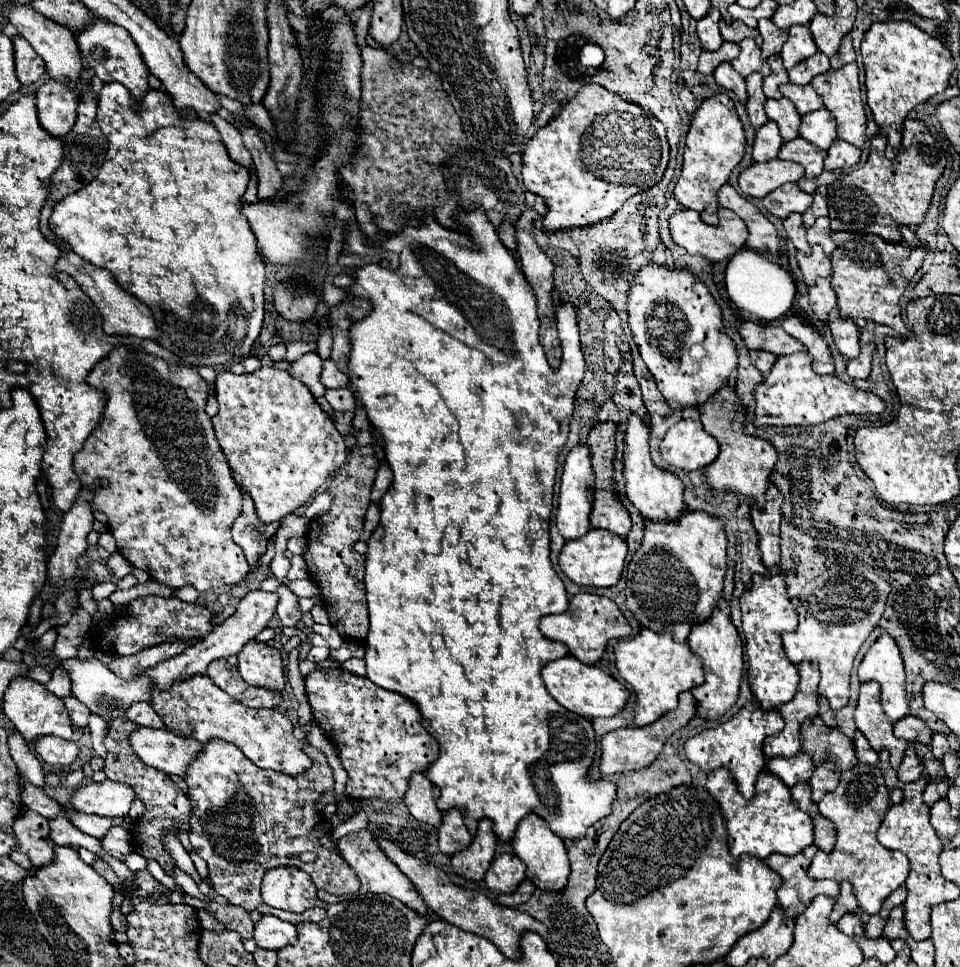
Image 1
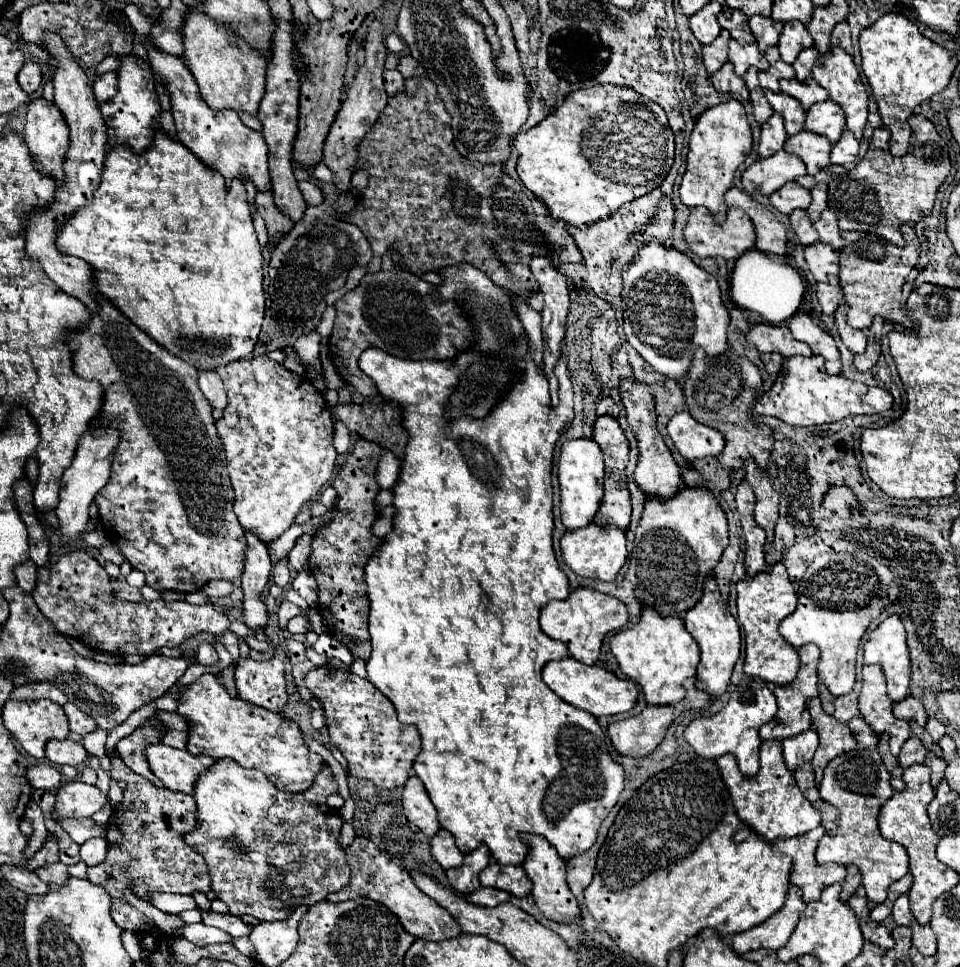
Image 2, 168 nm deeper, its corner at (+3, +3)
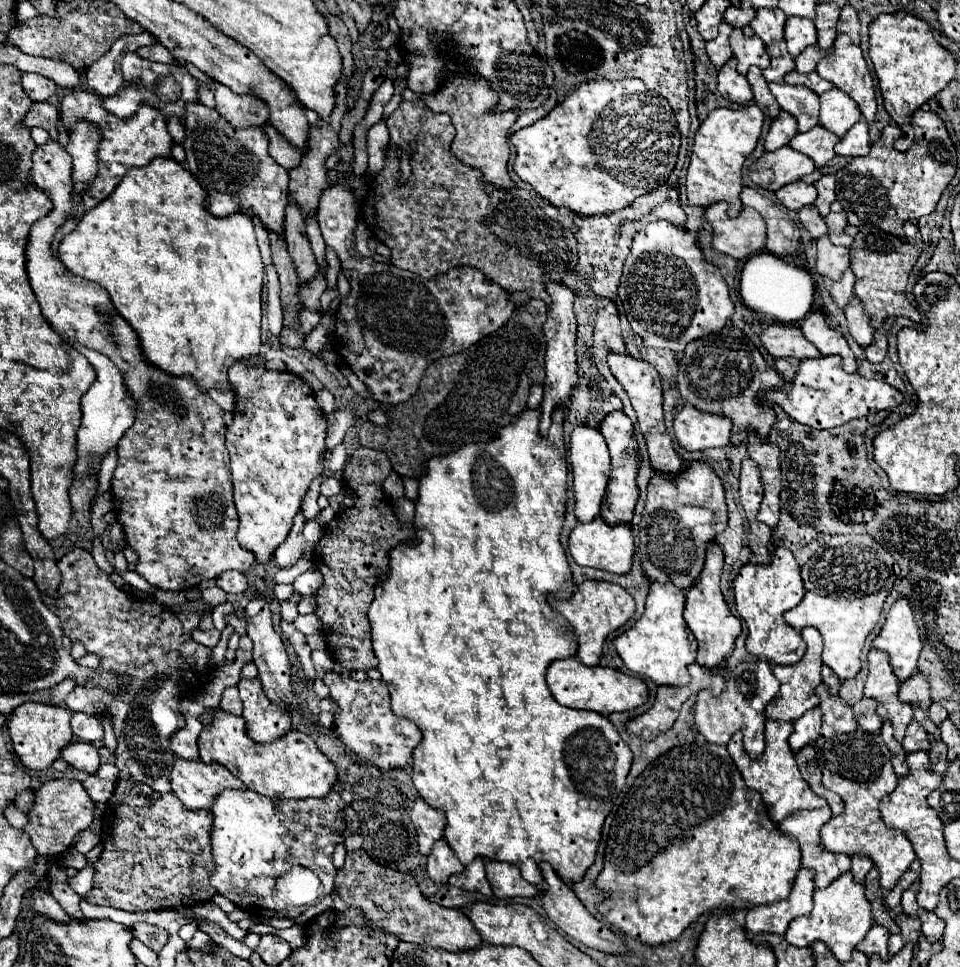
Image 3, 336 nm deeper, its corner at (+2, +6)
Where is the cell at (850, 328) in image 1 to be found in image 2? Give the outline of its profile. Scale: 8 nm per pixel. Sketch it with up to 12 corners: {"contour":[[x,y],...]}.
{"contour":[[838,323],[838,333],[852,353],[866,351],[866,333]]}

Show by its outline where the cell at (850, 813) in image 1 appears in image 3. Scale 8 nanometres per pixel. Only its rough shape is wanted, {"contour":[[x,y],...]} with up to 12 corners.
{"contour":[[855,730],[817,754],[823,786],[845,810],[821,848],[863,854],[889,892],[915,860],[887,828],[897,786],[881,734]]}

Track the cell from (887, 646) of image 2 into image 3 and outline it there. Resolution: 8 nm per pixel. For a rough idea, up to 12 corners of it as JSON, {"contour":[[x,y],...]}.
{"contour":[[909,602],[891,606],[873,648],[903,682],[917,670],[919,628]]}

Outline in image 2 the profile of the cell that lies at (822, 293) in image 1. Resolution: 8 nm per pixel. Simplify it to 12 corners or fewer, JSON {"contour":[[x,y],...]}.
{"contour":[[838,277],[818,283],[824,313],[834,315],[842,297]]}

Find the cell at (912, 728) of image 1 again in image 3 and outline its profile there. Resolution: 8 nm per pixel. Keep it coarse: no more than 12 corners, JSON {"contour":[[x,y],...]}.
{"contour":[[915,672],[899,690],[899,700],[917,704],[931,706],[929,682]]}

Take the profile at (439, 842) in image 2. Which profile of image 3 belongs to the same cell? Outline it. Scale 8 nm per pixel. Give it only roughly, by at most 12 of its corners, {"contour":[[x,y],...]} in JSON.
{"contour":[[437,840],[427,856],[427,874],[435,882],[463,872],[451,846]]}

